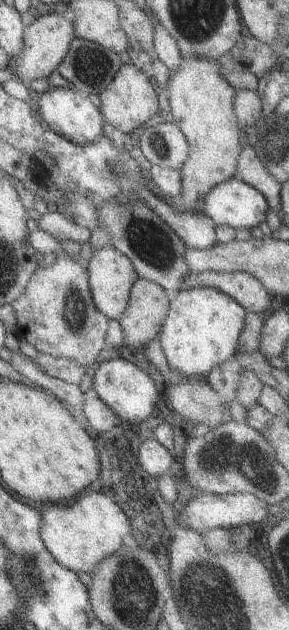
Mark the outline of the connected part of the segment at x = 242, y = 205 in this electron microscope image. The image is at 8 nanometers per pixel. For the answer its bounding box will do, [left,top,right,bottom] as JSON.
[200,176,269,230]

